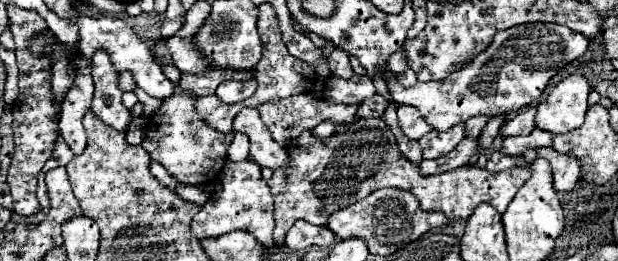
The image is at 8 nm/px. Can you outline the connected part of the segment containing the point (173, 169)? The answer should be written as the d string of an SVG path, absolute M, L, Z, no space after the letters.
M178 84L174 94L162 102L160 110L148 120L148 132L142 142L142 148L150 154L152 160L160 162L178 182L182 184L208 184L222 174L226 162L226 150L234 138L234 132L222 134L212 126L206 126L196 112L194 96L186 94Z

